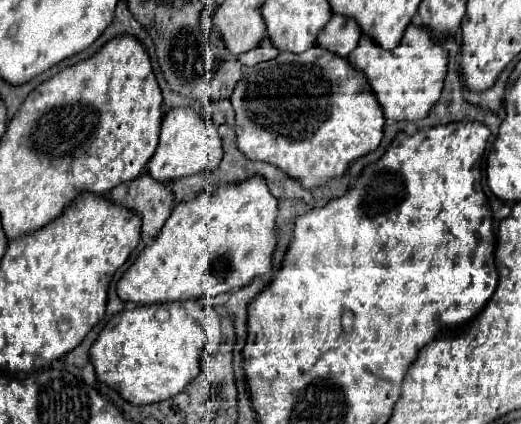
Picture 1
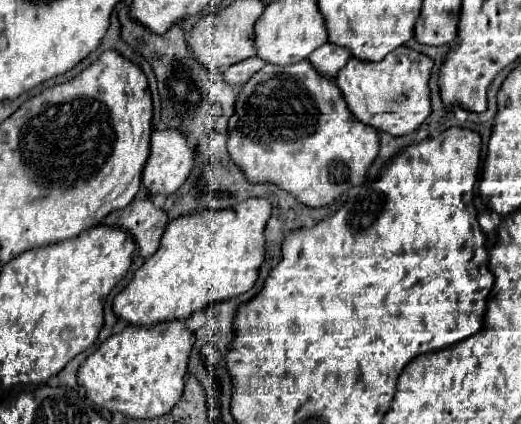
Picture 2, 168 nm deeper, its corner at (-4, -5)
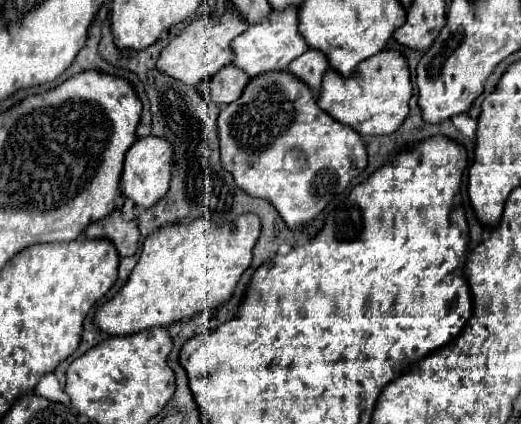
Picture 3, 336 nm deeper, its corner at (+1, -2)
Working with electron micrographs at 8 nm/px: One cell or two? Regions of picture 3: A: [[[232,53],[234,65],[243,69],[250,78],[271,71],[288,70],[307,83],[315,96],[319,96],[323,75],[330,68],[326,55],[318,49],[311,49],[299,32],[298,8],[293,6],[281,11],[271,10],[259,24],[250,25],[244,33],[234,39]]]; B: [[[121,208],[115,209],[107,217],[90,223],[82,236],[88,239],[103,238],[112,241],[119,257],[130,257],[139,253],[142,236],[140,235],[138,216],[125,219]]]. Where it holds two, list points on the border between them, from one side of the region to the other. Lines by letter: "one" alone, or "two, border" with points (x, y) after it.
A: two, border (309, 49), (299, 54), (286, 67), (287, 69)
B: one

